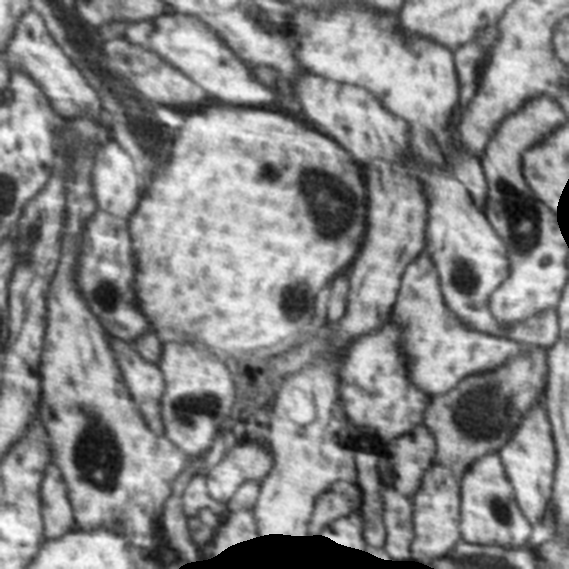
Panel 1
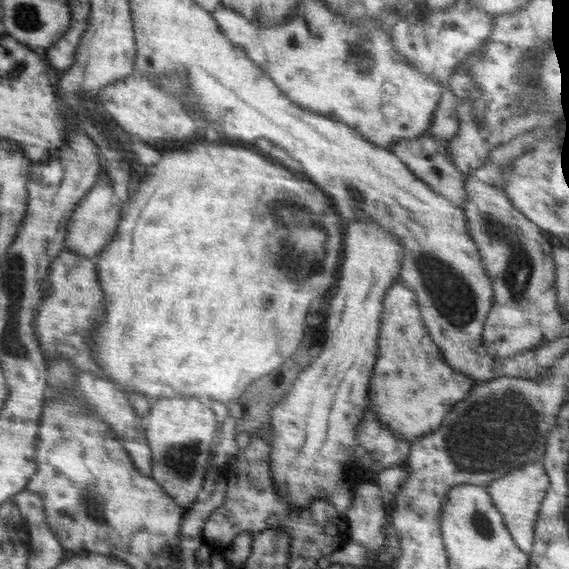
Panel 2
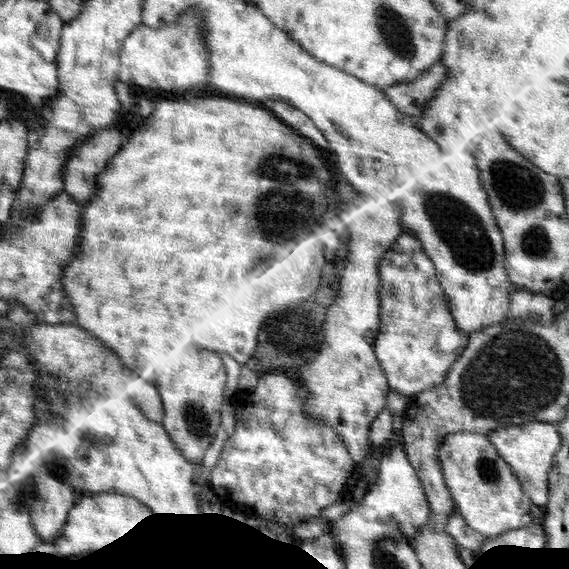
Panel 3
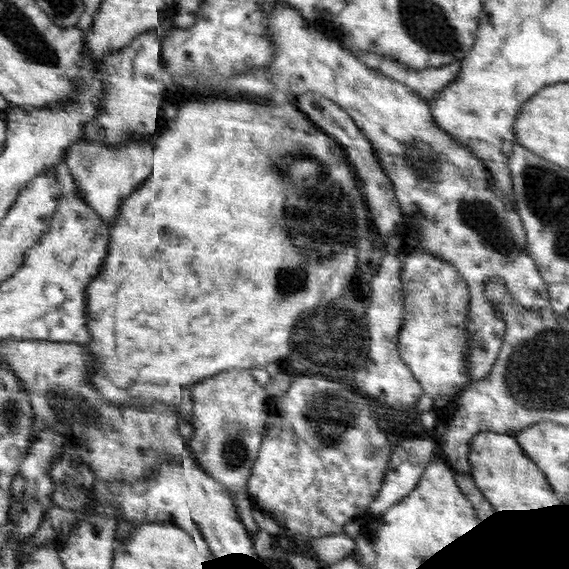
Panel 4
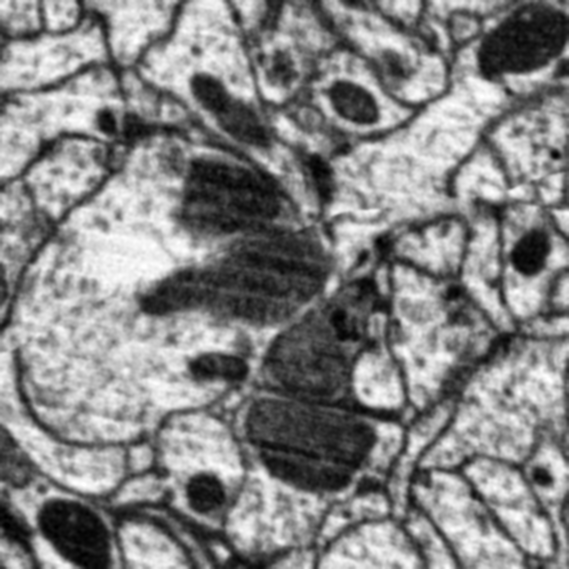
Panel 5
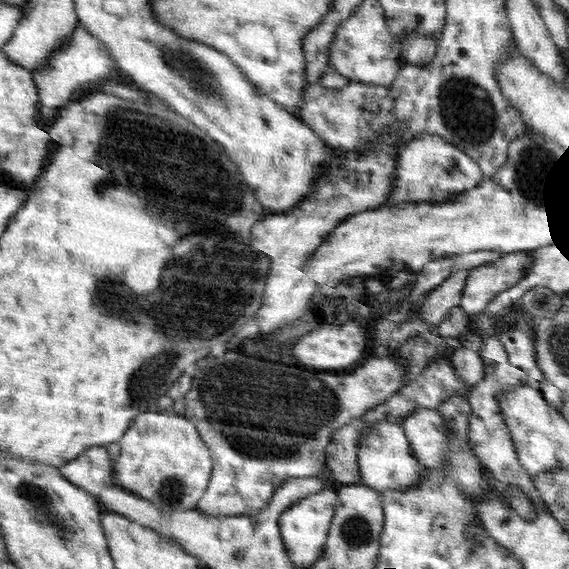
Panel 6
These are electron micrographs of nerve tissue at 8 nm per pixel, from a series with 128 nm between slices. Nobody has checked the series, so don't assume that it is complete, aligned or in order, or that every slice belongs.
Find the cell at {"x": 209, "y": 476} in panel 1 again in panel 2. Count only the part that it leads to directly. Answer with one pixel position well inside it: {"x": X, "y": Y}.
{"x": 252, "y": 505}

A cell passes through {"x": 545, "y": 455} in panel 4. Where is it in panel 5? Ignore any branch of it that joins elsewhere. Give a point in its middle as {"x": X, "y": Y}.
{"x": 503, "y": 488}

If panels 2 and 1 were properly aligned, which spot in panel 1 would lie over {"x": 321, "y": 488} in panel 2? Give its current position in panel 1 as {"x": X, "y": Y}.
{"x": 328, "y": 456}

